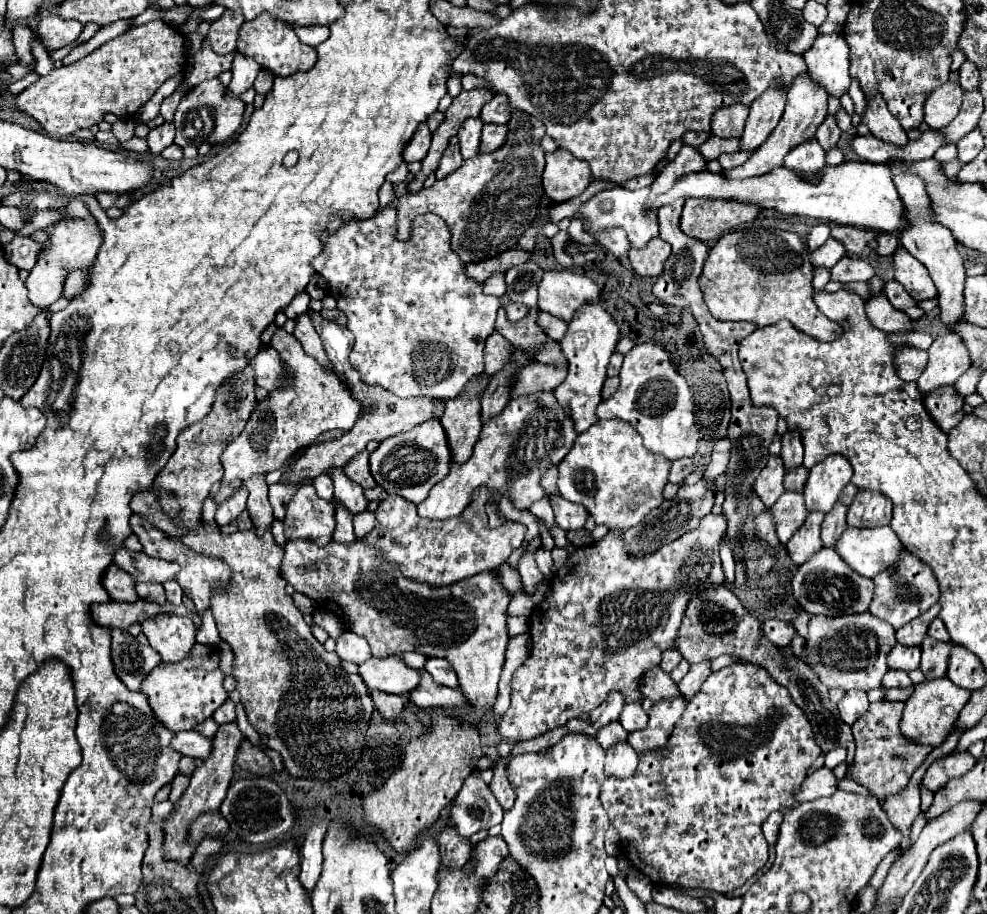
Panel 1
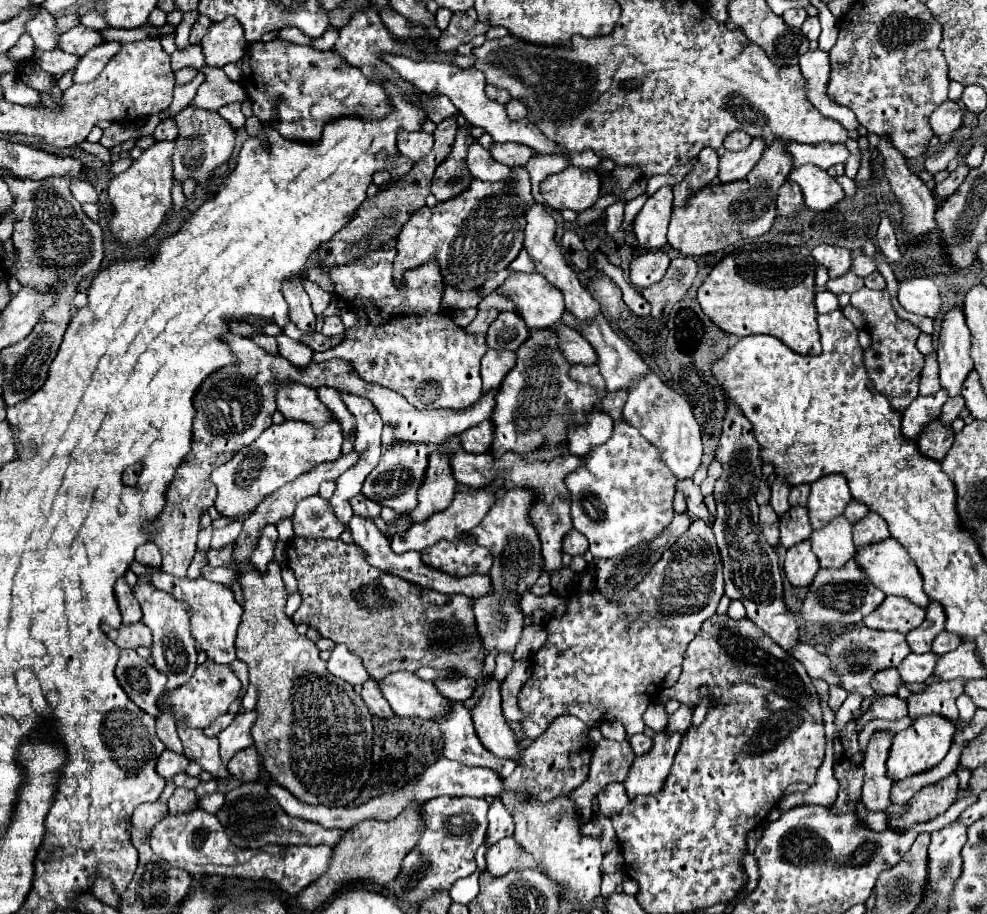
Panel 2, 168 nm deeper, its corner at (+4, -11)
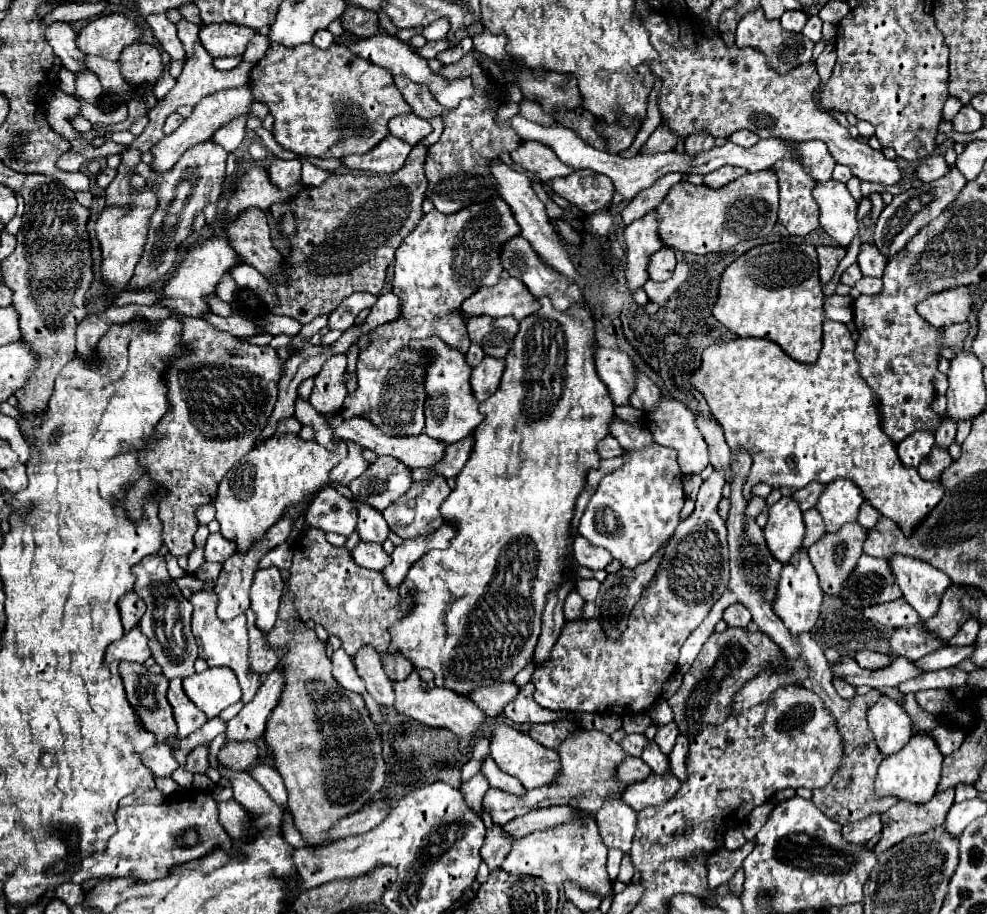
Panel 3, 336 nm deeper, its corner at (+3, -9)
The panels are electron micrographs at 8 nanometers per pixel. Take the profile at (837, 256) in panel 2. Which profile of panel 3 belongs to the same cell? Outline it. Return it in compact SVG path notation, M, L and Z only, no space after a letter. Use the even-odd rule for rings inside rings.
M816 246L818 262L820 262L820 280L822 284L828 284L840 264L840 260L846 256L846 250L842 246Z

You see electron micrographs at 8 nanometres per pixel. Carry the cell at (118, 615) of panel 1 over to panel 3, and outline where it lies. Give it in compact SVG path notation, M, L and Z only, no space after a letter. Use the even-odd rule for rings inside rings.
M134 626L130 632L126 632L120 640L112 642L106 650L106 662L114 660L128 660L144 664L150 658L148 638L142 634L140 626Z

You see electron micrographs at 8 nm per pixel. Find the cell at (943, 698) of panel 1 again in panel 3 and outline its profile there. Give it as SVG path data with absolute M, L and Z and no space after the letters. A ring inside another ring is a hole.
M920 732L910 738L910 742L896 754L886 756L878 768L878 778L876 778L876 794L878 796L896 796L900 800L908 802L928 802L938 788L940 774L942 774L942 752L936 746L934 738L930 732Z

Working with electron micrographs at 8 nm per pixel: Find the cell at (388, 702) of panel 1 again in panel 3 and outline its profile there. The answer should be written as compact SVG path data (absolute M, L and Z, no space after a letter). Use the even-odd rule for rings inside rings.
M364 646L356 656L354 656L354 666L360 674L360 678L366 682L366 690L370 696L380 704L380 706L392 706L394 704L394 690L392 682L384 674L382 662L372 646Z

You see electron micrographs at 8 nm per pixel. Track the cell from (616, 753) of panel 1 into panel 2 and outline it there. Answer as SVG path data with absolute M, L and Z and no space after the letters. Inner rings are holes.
M609 784L609 788L603 788L601 796L597 796L597 802L599 802L599 814L611 818L615 814L621 814L621 810L629 804L629 798L625 796L623 784Z

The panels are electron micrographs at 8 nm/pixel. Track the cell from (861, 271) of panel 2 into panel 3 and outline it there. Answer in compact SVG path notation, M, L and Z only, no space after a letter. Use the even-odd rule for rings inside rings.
M852 264L850 268L846 268L846 270L842 272L842 276L840 276L840 282L848 284L848 286L854 286L854 282L858 282L860 278L862 278L862 272L858 270L858 266L856 266L856 264Z

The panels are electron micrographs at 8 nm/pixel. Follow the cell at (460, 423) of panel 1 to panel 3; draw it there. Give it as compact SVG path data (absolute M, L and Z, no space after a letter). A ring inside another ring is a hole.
M430 478L430 482L414 482L410 486L410 490L402 498L392 502L382 514L384 514L390 530L396 532L400 538L414 538L420 534L426 536L444 524L440 506L448 498L448 494L450 494L450 486L446 484L446 478Z

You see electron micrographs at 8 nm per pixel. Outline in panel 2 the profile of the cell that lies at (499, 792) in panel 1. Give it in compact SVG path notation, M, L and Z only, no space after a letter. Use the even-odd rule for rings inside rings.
M495 800L489 806L489 814L487 816L489 816L489 828L487 828L487 836L485 836L485 844L487 846L493 846L501 838L513 834L513 830L515 830L513 818L511 818L511 814L505 810L505 806L499 800Z

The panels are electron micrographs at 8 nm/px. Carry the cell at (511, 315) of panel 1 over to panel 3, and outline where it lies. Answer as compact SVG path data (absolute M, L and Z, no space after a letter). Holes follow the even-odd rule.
M474 316L466 324L468 336L472 342L482 344L484 352L494 358L504 358L518 334L518 320L512 316L492 318L492 316Z

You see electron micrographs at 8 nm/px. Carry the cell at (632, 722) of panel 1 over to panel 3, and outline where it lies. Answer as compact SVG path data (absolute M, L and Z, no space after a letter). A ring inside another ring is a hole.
M654 740L648 742L648 746L644 748L642 760L644 760L644 762L652 768L652 772L656 772L656 774L666 772L666 768L668 768L668 756L664 756L664 754L660 752L660 748L658 748L658 744L656 744Z

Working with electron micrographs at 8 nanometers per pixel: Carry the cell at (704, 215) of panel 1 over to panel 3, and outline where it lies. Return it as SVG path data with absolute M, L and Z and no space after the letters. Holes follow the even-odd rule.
M768 168L758 172L758 176L744 174L718 190L682 180L672 186L672 194L668 192L656 212L660 222L658 234L664 246L692 254L724 252L742 240L768 236L772 232L778 218L778 176Z

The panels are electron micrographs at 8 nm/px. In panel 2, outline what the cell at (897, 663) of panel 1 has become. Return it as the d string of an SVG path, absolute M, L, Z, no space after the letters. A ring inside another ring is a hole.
M929 652L929 654L909 654L905 662L897 666L901 680L903 682L927 682L931 678L935 664L939 660L939 654Z

